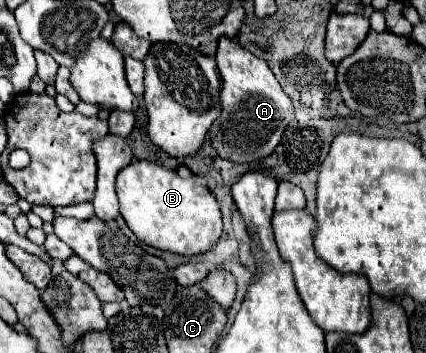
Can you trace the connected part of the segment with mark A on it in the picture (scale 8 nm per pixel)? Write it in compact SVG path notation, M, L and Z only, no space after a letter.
M221 38L217 48L217 68L223 80L221 114L209 128L209 138L217 154L231 162L253 162L269 156L281 142L283 130L293 120L291 98L283 92L265 60L241 48L237 40Z

